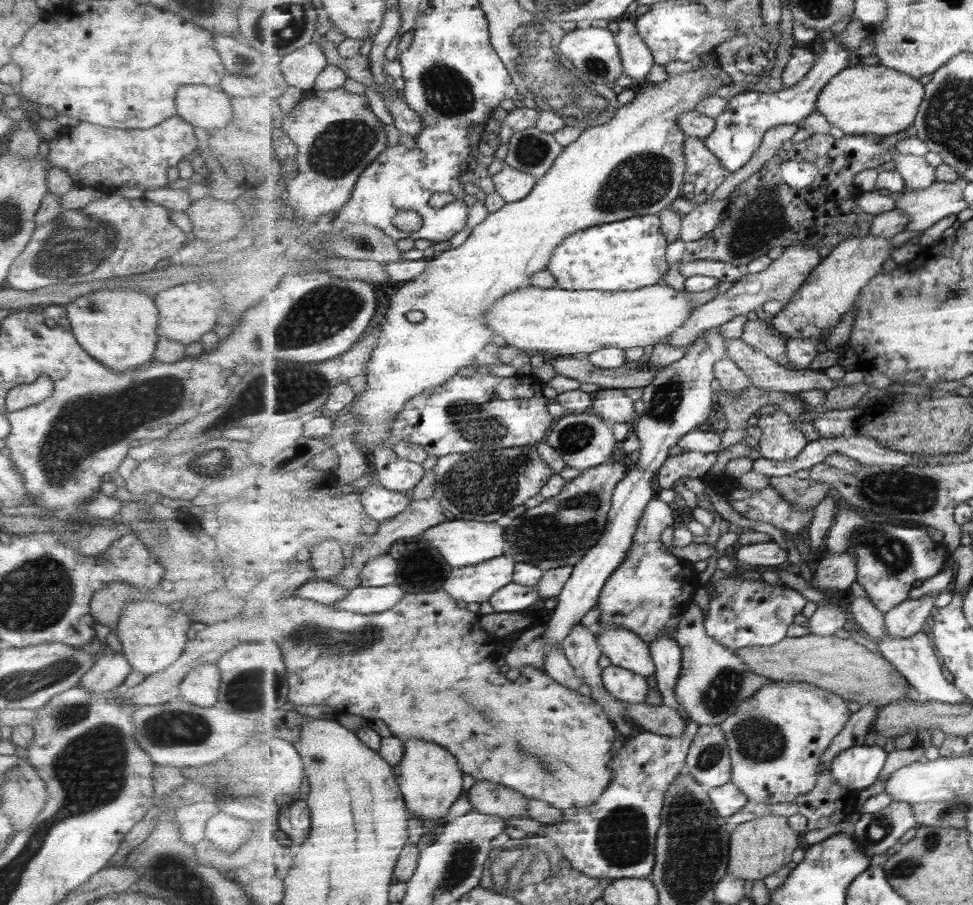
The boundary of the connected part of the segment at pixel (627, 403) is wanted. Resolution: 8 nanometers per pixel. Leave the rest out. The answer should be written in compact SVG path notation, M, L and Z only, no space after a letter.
M599 388L590 411L602 416L611 424L615 422L629 424L637 418L635 400L631 396L627 396L623 389Z

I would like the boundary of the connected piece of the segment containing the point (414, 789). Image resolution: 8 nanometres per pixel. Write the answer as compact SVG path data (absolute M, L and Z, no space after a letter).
M420 738L403 740L403 742L405 743L405 756L396 766L396 777L408 810L424 820L445 818L451 806L459 798L465 796L462 764L452 752L449 752L449 749L436 742Z

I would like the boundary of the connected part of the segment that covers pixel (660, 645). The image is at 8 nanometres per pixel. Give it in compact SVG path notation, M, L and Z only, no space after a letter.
M662 632L649 644L653 661L656 662L656 687L663 695L663 703L683 712L676 691L676 684L682 673L681 645L668 632Z

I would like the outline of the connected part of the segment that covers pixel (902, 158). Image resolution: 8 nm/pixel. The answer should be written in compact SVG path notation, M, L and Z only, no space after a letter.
M898 153L895 155L895 170L897 170L907 183L903 193L913 190L929 189L933 184L937 183L935 171L937 167L931 166L923 155L905 155Z

